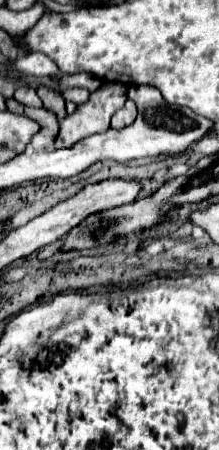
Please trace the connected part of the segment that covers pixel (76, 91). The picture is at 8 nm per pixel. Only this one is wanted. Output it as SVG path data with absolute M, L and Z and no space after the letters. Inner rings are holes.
M69 88L69 90L63 92L63 98L65 100L71 100L75 104L81 104L81 102L87 102L89 90L85 90L85 88Z

